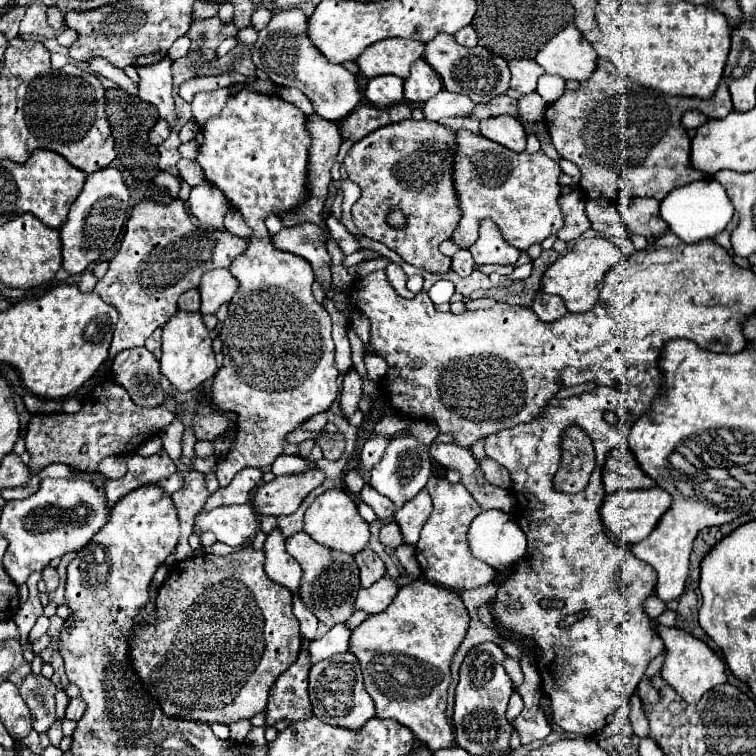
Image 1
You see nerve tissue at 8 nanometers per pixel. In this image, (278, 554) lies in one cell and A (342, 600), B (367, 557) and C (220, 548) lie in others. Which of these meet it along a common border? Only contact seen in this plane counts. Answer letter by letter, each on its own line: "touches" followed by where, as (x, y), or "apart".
A: touches (297, 563)
B: apart
C: apart

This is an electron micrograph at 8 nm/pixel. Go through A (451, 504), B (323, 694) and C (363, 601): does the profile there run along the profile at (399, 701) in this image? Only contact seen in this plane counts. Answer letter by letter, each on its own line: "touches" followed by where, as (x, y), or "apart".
A: touches (442, 585)
B: touches (362, 681)
C: touches (388, 604)

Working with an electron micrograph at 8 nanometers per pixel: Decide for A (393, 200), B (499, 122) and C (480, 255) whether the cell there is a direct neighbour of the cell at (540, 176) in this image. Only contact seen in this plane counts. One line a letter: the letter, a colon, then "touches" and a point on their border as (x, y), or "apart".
A: touches (455, 186)
B: touches (499, 144)
C: touches (499, 231)

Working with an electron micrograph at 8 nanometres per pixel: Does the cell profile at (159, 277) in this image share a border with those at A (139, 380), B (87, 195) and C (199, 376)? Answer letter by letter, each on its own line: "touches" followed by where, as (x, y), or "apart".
A: touches (126, 349)
B: touches (125, 223)
C: touches (169, 318)

